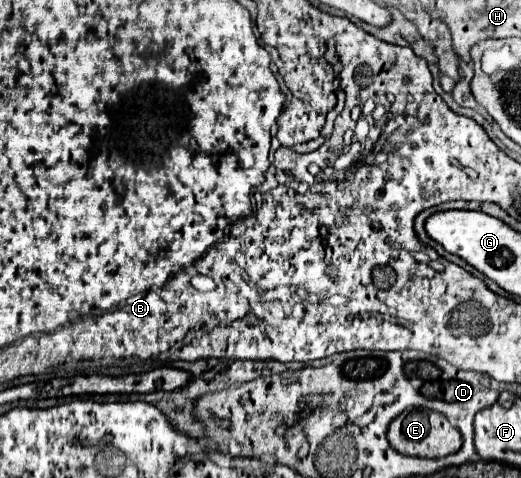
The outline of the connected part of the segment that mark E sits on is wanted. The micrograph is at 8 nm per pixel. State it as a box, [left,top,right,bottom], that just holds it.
[388,408,462,458]

